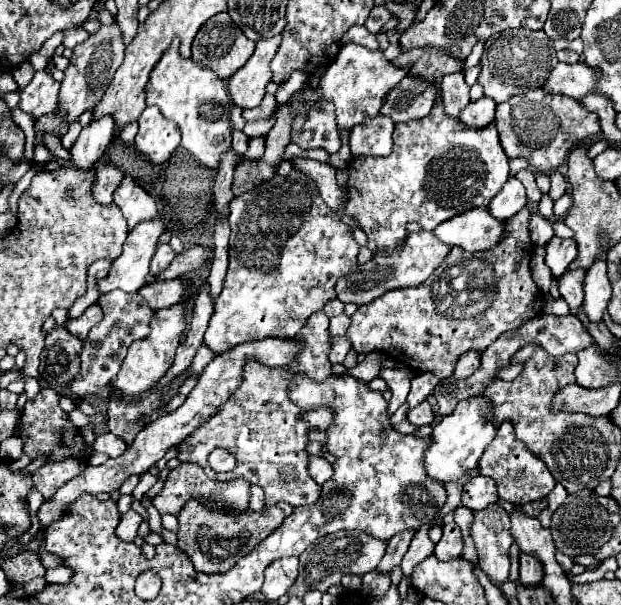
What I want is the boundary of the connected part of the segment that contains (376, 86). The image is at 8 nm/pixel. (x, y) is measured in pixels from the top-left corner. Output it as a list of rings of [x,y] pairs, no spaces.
[[[345,43],[321,77],[319,93],[335,103],[339,129],[351,129],[353,125],[363,121],[363,115],[379,115],[383,97],[409,73],[409,69],[411,65],[395,65],[393,61],[385,59],[381,49],[371,51],[363,45]]]

